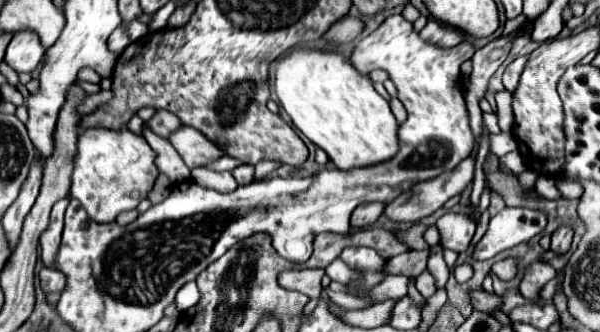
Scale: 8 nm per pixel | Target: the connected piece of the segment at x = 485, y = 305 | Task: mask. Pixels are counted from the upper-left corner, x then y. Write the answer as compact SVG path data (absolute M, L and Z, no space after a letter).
M471 290L469 296L471 296L473 308L477 308L481 312L489 312L491 314L493 308L499 308L501 306L501 298L497 294L489 294L485 290Z

